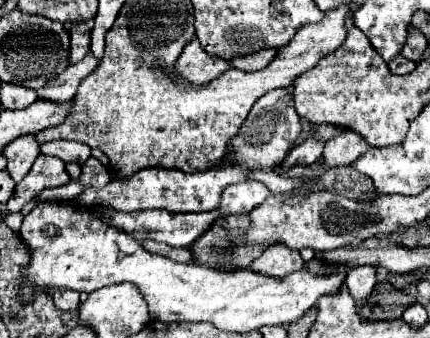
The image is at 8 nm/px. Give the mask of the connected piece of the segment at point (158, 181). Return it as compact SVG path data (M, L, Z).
M277 89L265 93L255 101L245 123L241 125L239 135L233 137L231 147L225 159L207 171L183 173L165 167L147 167L137 175L123 181L109 181L105 187L89 187L75 199L69 199L69 205L79 203L85 207L105 205L117 211L139 211L139 209L167 209L173 213L187 211L215 211L221 203L221 191L233 183L243 183L251 171L273 171L291 151L295 139L301 133L301 119L293 107L291 89Z

